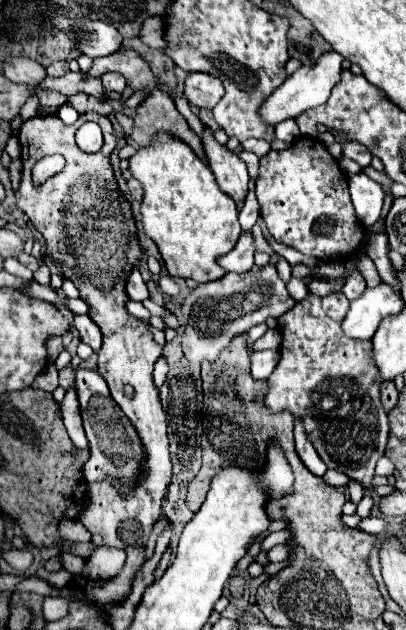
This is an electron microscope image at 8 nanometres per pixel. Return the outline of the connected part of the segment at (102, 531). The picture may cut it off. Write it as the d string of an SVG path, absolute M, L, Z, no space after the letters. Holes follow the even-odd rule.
M84 113L78 117L74 125L64 125L56 115L42 115L22 123L20 127L20 145L22 145L22 183L30 183L30 169L34 163L46 155L60 153L66 159L66 171L58 175L58 179L48 179L42 187L20 187L16 191L18 207L30 217L32 225L42 233L46 241L46 255L54 261L54 265L62 271L66 279L70 279L78 291L80 299L88 303L90 319L102 331L102 349L98 351L98 373L106 379L110 387L112 399L120 405L120 409L128 415L132 425L136 427L144 449L148 453L144 475L140 485L128 495L120 497L110 481L92 483L88 487L90 503L80 517L82 525L92 533L94 545L118 547L124 549L128 559L122 571L110 581L86 581L82 579L80 589L86 597L78 597L88 605L98 605L100 609L112 607L112 603L124 599L130 593L130 583L134 573L146 561L144 547L152 525L160 517L162 499L166 487L170 485L172 465L168 455L168 435L166 435L166 413L160 405L158 389L152 381L154 363L162 355L162 347L152 339L150 325L126 311L126 281L142 257L142 247L136 233L134 215L130 203L120 193L114 169L110 163L110 155L116 149L116 133L110 117L98 113ZM86 121L96 121L102 127L104 145L98 153L84 153L78 149L74 141L74 133ZM76 183L78 187L68 187ZM132 385L136 395L126 399L122 387Z

